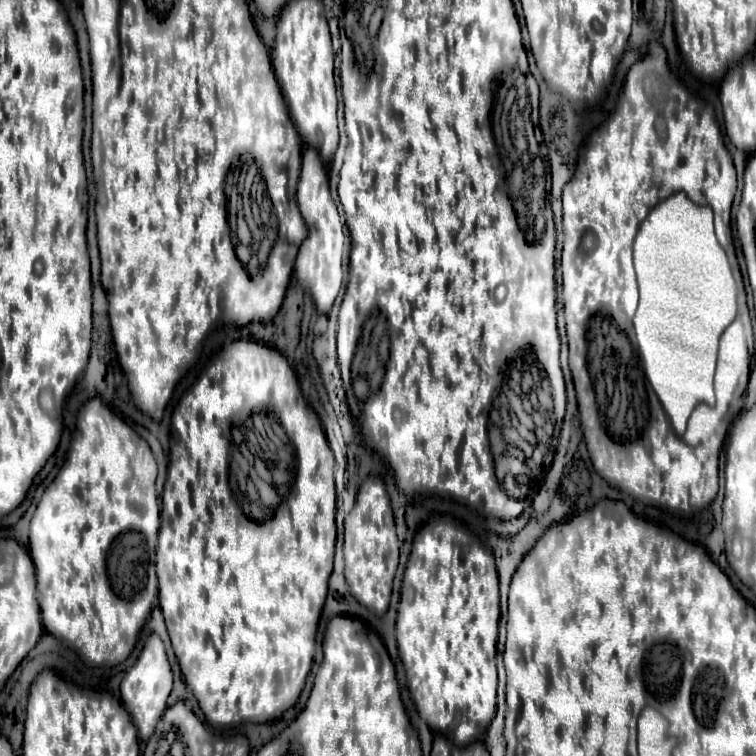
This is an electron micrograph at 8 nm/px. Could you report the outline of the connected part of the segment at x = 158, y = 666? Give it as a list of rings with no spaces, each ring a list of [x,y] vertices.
[[[152,635],[146,641],[146,647],[142,649],[138,661],[132,665],[132,669],[126,673],[120,685],[120,701],[126,707],[132,723],[138,729],[140,741],[148,741],[156,729],[158,719],[166,711],[166,699],[172,691],[172,669],[164,651],[164,643],[160,637]]]

